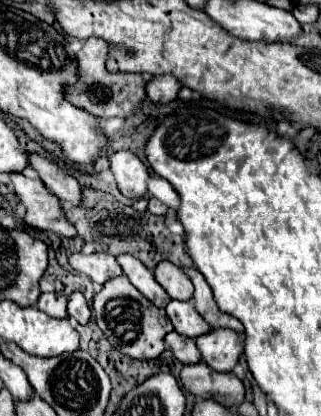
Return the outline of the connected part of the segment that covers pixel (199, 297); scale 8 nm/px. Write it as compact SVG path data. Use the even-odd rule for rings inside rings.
M184 269L186 275L190 277L190 281L194 283L196 291L194 291L194 297L192 297L192 303L196 307L196 311L214 327L228 327L228 329L234 329L238 333L244 333L244 325L236 319L236 317L230 317L226 313L222 313L212 297L212 291L210 291L210 285L206 283L206 279L202 277L202 273L198 269Z

